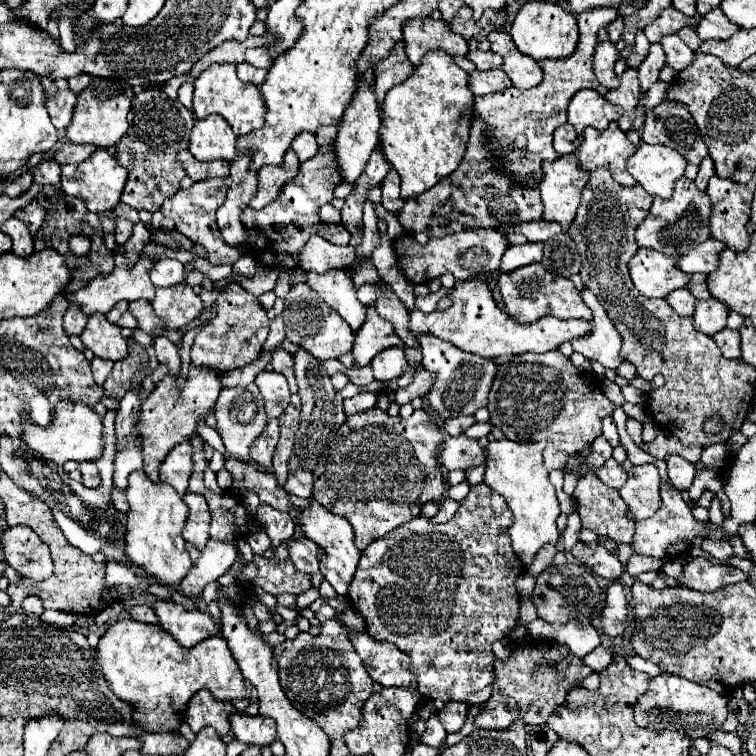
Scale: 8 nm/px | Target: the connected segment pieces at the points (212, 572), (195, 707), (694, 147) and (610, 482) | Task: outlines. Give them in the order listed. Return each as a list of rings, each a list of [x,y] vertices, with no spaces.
[[[214,540],[208,542],[206,550],[196,550],[194,546],[190,546],[188,552],[192,558],[192,568],[188,576],[184,576],[184,580],[180,582],[180,592],[188,598],[198,598],[204,586],[226,574],[238,556],[234,544]]]
[[[200,690],[192,696],[188,710],[182,712],[182,722],[192,728],[192,732],[200,732],[204,726],[212,726],[220,736],[230,732],[228,714],[234,712],[230,702],[220,702],[212,698],[208,690]]]
[[[660,102],[646,114],[642,140],[646,144],[666,144],[678,150],[688,162],[700,164],[708,156],[708,148],[698,132],[698,126],[682,106],[682,102]]]
[[[614,458],[606,460],[600,468],[598,468],[598,478],[606,484],[606,486],[612,486],[616,490],[620,490],[626,482],[626,470],[622,468],[620,462],[616,462]]]

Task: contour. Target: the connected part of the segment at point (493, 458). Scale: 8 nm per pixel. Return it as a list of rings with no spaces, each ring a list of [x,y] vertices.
[[[492,440],[486,448],[488,452],[488,462],[486,462],[486,474],[484,474],[484,484],[490,486],[494,492],[504,496],[514,522],[508,528],[508,536],[512,540],[512,548],[520,562],[524,566],[530,566],[534,562],[536,552],[546,544],[552,542],[556,544],[558,540],[558,528],[556,528],[556,518],[560,514],[560,506],[556,500],[554,486],[548,480],[548,471],[543,464],[543,451],[546,442],[530,442],[530,444],[520,444],[512,440]]]

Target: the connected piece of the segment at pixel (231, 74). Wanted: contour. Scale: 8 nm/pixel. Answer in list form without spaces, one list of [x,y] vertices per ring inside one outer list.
[[[212,64],[208,66],[194,82],[194,100],[192,100],[194,112],[198,118],[206,118],[208,114],[220,114],[226,118],[226,122],[232,126],[234,134],[248,134],[252,130],[260,130],[264,126],[264,98],[258,90],[258,86],[252,86],[250,82],[242,82],[236,78],[236,66],[234,64]]]

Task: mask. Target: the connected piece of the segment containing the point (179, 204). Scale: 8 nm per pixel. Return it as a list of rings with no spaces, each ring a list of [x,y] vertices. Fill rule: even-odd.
[[[208,178],[208,180],[196,182],[194,186],[186,188],[186,190],[178,190],[172,198],[164,200],[164,204],[160,208],[162,216],[174,220],[176,230],[180,234],[190,238],[194,244],[204,246],[206,260],[212,262],[212,264],[234,264],[244,254],[242,250],[230,248],[230,246],[224,244],[220,232],[218,232],[218,224],[216,224],[216,210],[226,200],[228,186],[230,186],[228,178]]]

